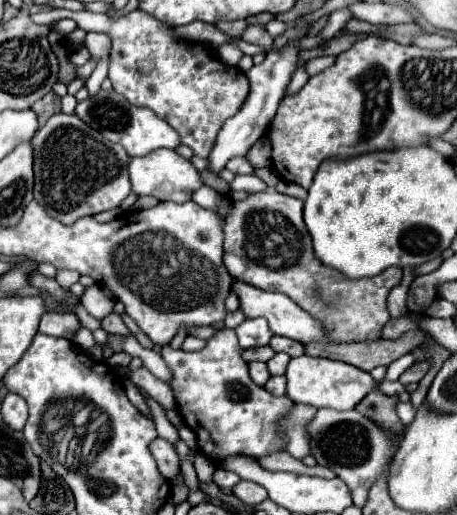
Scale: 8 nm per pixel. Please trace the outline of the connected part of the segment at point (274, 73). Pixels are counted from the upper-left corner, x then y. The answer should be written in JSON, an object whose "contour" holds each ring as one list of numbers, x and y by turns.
{"contour":[[291,43,285,45,285,49,281,51,275,51,275,53,269,53,265,57,265,61,261,65,253,65,245,75,251,83,251,91,249,91,249,97,247,101,243,103,241,111,237,115,233,115,231,119,225,121,223,129,219,131,217,135,217,141,215,141,215,147,209,155,209,169,211,171,219,171,225,167,225,163,231,159,231,157,237,157,237,155,245,155,247,149,267,133,267,127,271,123,271,119,275,117,277,113,277,107,279,107,279,101,283,99,285,95,285,89,291,81,291,75,295,71,295,65,297,65,297,53,299,49]]}

